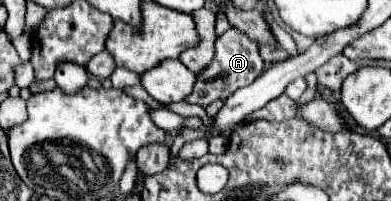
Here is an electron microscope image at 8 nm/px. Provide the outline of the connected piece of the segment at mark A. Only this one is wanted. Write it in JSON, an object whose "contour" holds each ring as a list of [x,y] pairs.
{"contour":[[[237,28],[227,30],[223,36],[217,38],[215,42],[215,56],[213,60],[197,74],[195,78],[195,86],[193,92],[185,98],[185,102],[189,104],[199,104],[199,106],[207,106],[215,100],[225,100],[227,96],[231,96],[231,92],[235,92],[237,88],[243,88],[247,84],[251,84],[259,74],[263,72],[263,60],[259,56],[259,48],[253,40],[249,40],[243,32],[239,32]]]}

